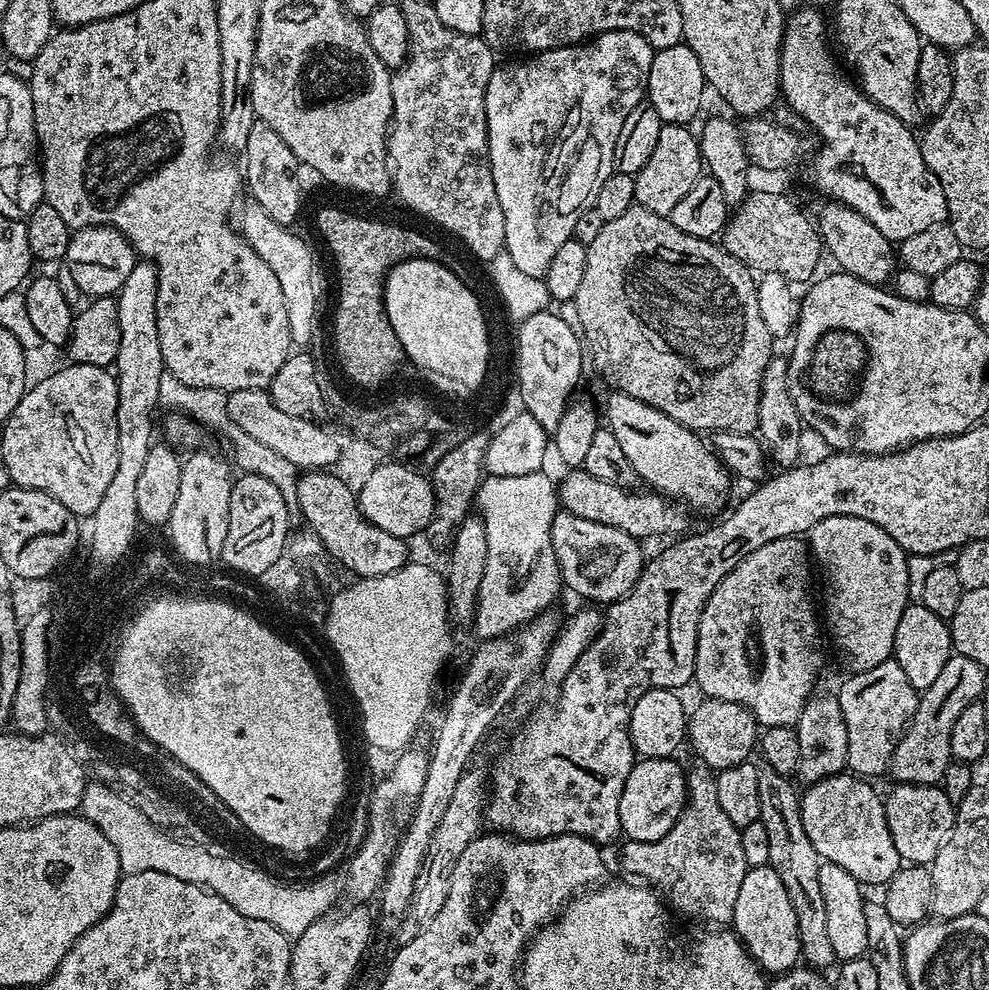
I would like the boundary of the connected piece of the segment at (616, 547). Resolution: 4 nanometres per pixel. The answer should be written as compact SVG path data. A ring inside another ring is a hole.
M563 510L557 511L552 519L550 542L554 546L554 558L558 562L563 587L596 606L607 606L627 596L638 582L646 563L637 537Z

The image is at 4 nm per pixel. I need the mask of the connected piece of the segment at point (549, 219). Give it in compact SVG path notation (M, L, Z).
M614 30L603 32L590 40L579 44L571 44L565 48L555 48L545 52L537 52L531 58L520 58L517 64L501 63L490 74L490 82L486 86L486 126L488 127L488 161L494 178L494 190L498 190L498 203L502 205L502 214L506 218L506 238L504 247L514 258L515 264L525 274L543 277L550 266L550 258L558 251L562 242L572 239L574 222L578 222L578 214L582 210L593 207L596 203L598 189L606 178L612 175L612 155L614 142L618 138L618 130L622 130L622 122L626 122L626 114L634 110L645 99L646 81L654 49L648 45L642 34L634 34L630 30Z

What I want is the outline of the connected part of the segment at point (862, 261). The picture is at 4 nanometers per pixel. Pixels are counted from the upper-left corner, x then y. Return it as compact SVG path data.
M824 202L820 213L815 213L814 223L820 233L823 247L836 259L835 267L842 272L848 272L862 282L870 282L881 286L887 285L893 279L898 268L898 260L894 255L893 241L887 240L874 226L852 208L839 202Z

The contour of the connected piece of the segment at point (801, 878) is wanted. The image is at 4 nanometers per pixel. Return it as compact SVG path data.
M767 766L757 771L756 781L760 807L759 820L762 826L766 826L770 846L767 865L774 870L774 874L778 874L782 886L786 886L790 906L794 906L794 918L798 918L798 942L803 963L817 970L828 970L831 964L837 963L837 958L834 954L834 946L830 946L828 927L826 927L826 905L822 899L822 889L818 887L818 870L822 861L818 850L814 850L814 845L810 843L806 829L802 826L801 793L789 777L778 774Z

